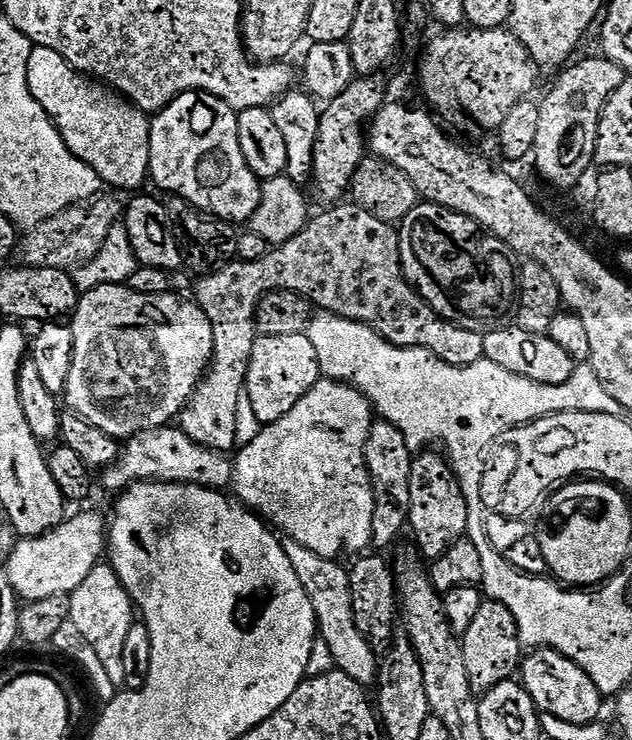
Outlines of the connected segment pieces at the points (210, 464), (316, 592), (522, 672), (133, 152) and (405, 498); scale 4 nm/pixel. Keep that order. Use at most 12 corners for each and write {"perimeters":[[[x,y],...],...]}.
{"perimeters":[[[176,426],[140,432],[100,473],[113,494],[161,480],[221,490],[231,459]],[[301,544],[282,552],[335,667],[361,686],[378,656],[354,626],[349,569]],[[553,648],[523,657],[519,679],[537,709],[595,724],[602,695]],[[33,47],[28,89],[105,185],[149,179],[150,120]],[[373,419],[364,467],[372,481],[372,544],[408,524],[413,449]]]}

